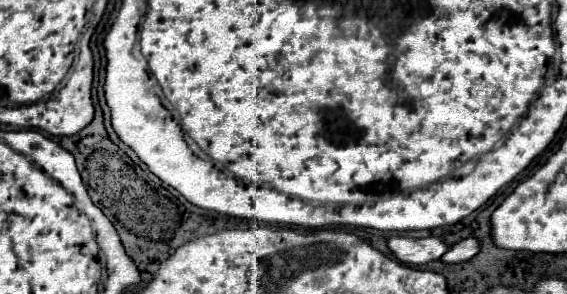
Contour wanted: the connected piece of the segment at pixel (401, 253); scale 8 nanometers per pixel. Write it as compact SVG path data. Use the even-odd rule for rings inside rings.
M394 236L388 240L390 252L408 266L422 266L432 260L438 260L448 246L438 238L402 238Z

